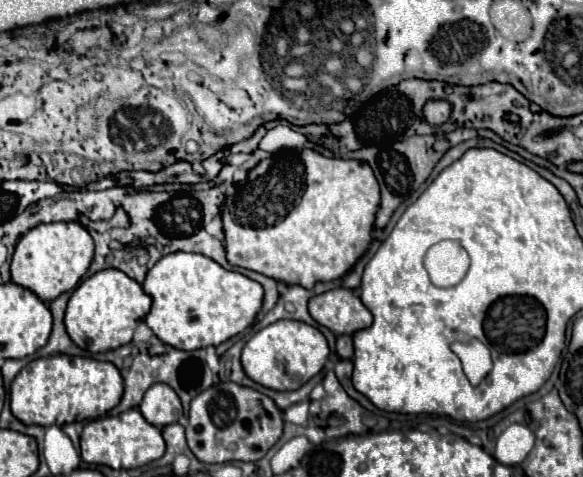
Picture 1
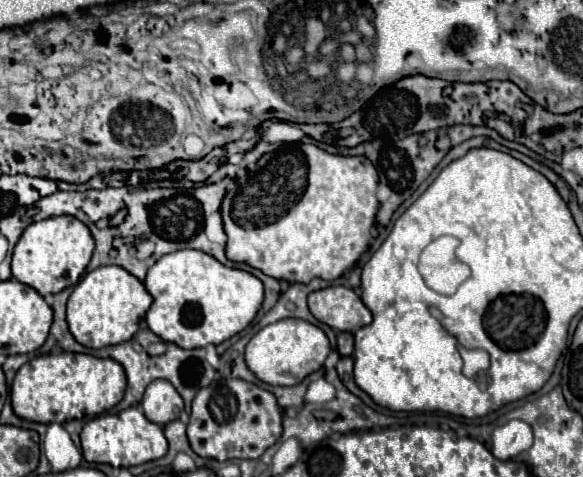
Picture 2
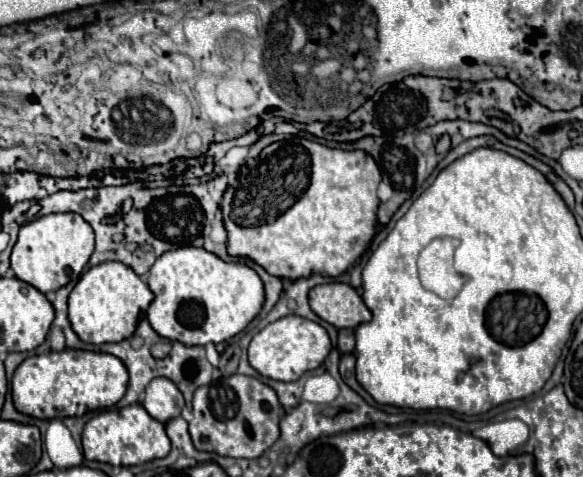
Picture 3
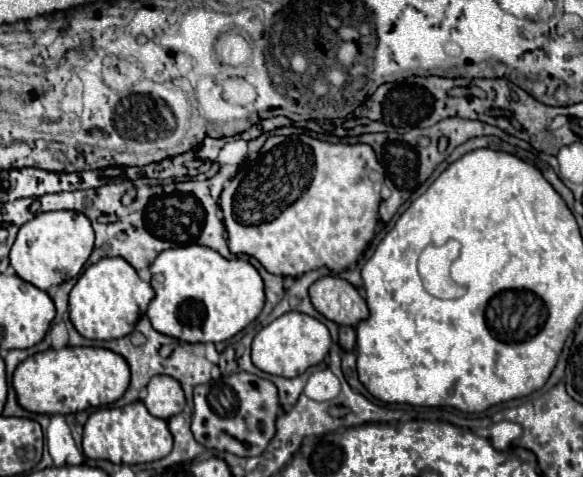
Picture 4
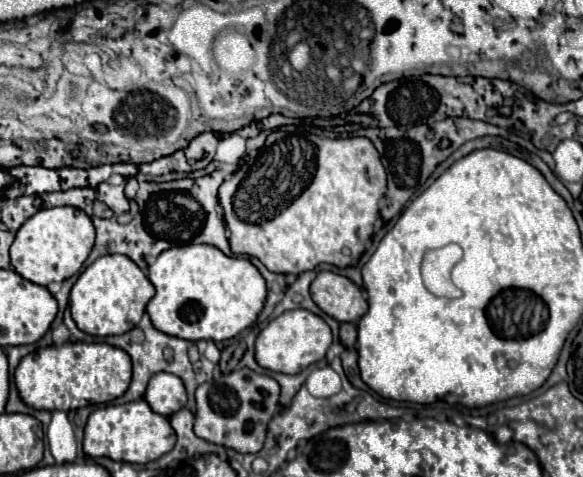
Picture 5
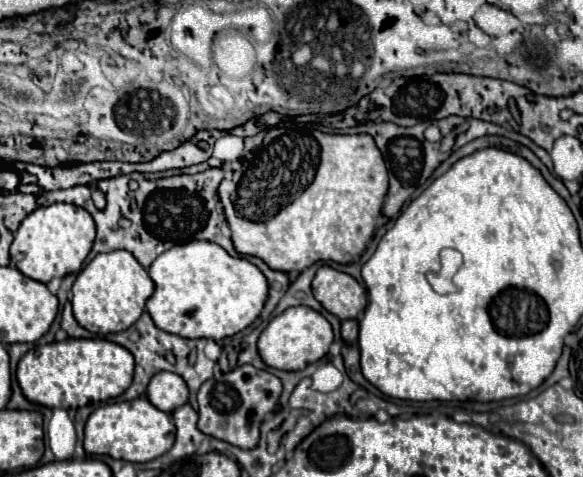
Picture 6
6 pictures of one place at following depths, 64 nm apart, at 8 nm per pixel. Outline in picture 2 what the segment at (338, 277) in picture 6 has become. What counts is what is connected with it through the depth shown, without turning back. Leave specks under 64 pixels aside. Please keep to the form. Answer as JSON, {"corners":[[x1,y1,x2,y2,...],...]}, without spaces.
{"corners":[[330,286,308,296,308,308,316,320,340,332,356,332,372,322,370,310,352,288]]}

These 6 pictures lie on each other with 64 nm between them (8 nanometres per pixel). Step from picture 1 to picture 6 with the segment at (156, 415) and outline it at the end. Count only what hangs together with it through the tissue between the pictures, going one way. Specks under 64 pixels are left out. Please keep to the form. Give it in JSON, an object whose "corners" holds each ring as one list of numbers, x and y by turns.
{"corners":[[158,372,150,380,146,396,156,408,170,414,188,402,188,388,186,382,174,372]]}

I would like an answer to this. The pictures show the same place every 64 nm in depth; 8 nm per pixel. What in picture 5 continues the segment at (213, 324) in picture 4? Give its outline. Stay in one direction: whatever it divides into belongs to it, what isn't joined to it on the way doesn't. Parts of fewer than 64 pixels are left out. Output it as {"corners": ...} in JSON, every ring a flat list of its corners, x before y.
{"corners":[[188,244,164,250,156,258,156,262,148,268,148,280,156,288,154,298,146,306,146,312,154,328,190,342,198,340,222,342,234,338,238,332,256,322,266,302,266,282,262,274,256,270,256,266,246,258,228,258,218,248,208,244]]}

